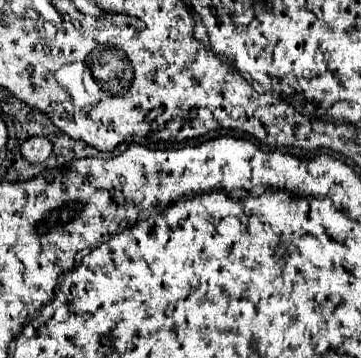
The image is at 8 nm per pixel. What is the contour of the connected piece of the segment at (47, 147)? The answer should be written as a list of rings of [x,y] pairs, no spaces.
[[[29,138],[27,142],[23,142],[21,146],[21,156],[29,162],[29,164],[37,164],[37,162],[45,162],[51,156],[51,142],[47,138]]]

